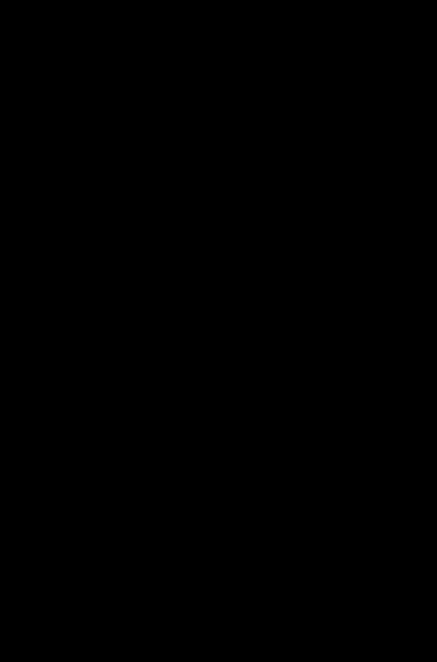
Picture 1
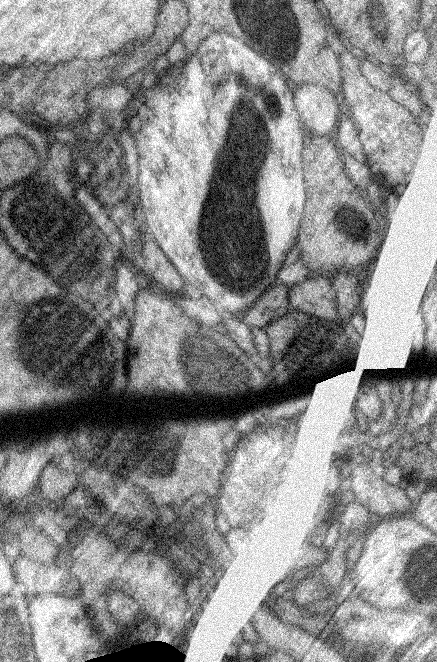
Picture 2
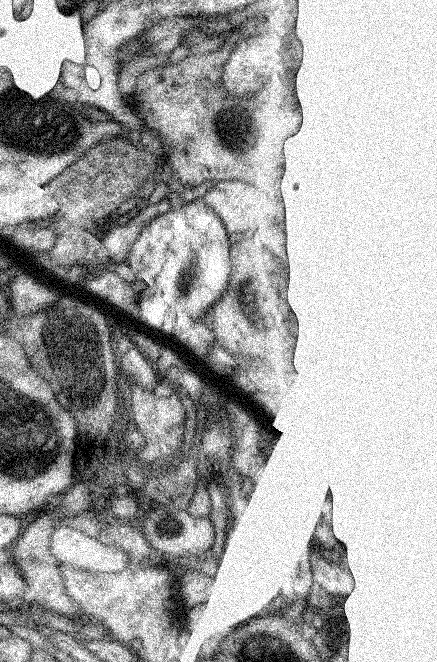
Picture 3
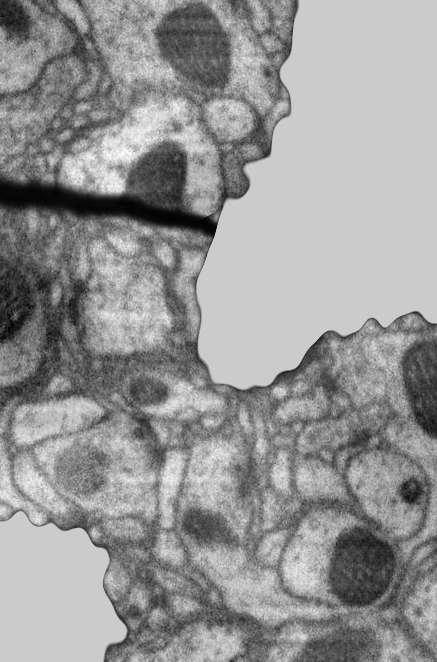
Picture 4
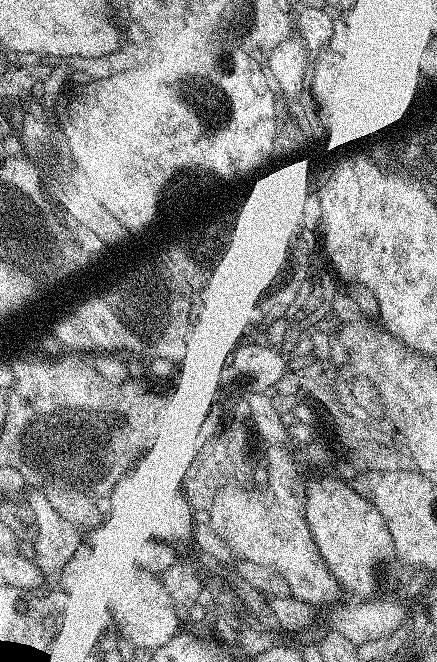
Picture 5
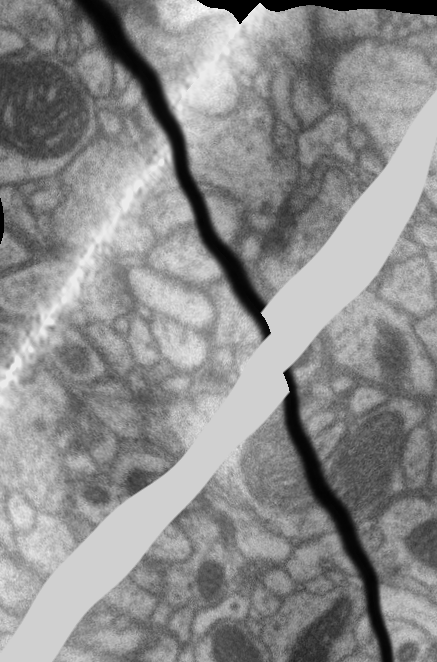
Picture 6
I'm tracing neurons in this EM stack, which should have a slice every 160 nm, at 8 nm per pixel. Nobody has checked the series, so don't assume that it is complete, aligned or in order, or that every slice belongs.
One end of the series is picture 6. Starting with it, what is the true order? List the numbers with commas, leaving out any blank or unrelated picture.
6, 3, 4, 2, 5

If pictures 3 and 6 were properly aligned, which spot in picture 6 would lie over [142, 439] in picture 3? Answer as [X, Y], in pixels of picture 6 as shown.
[88, 417]

